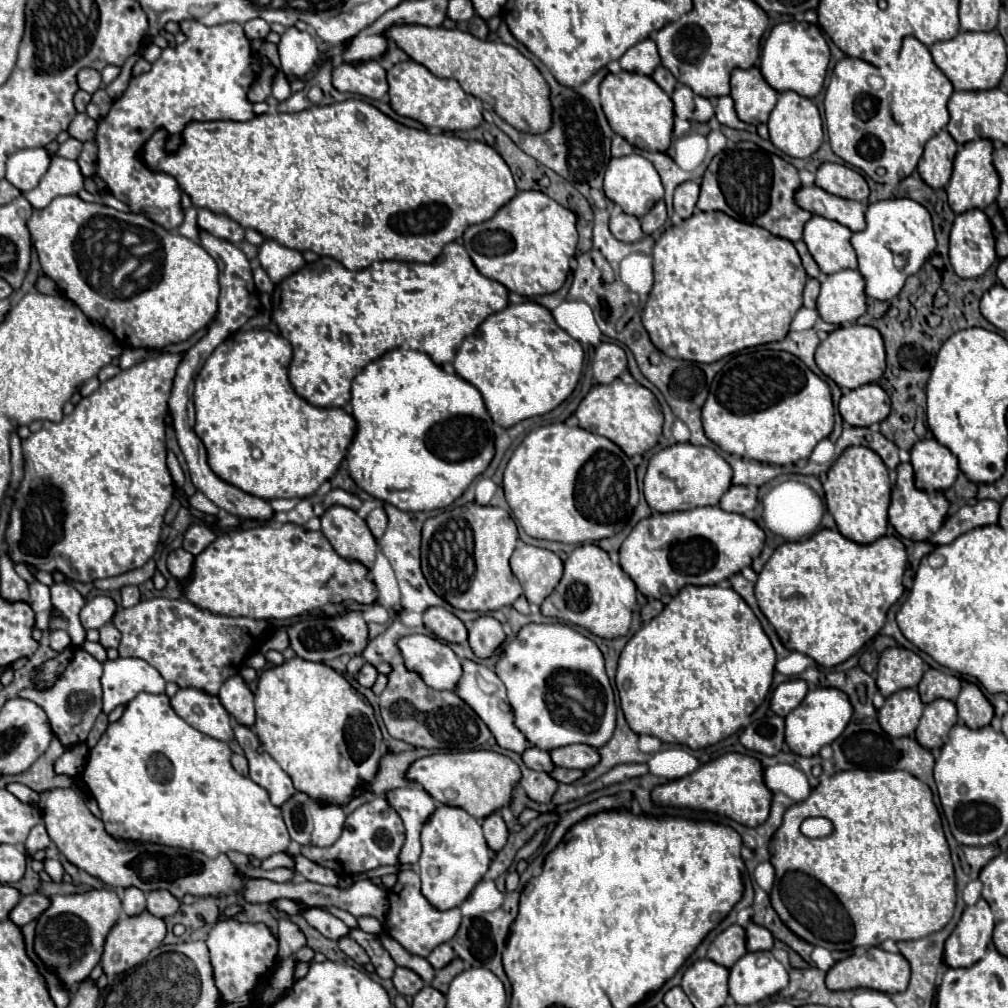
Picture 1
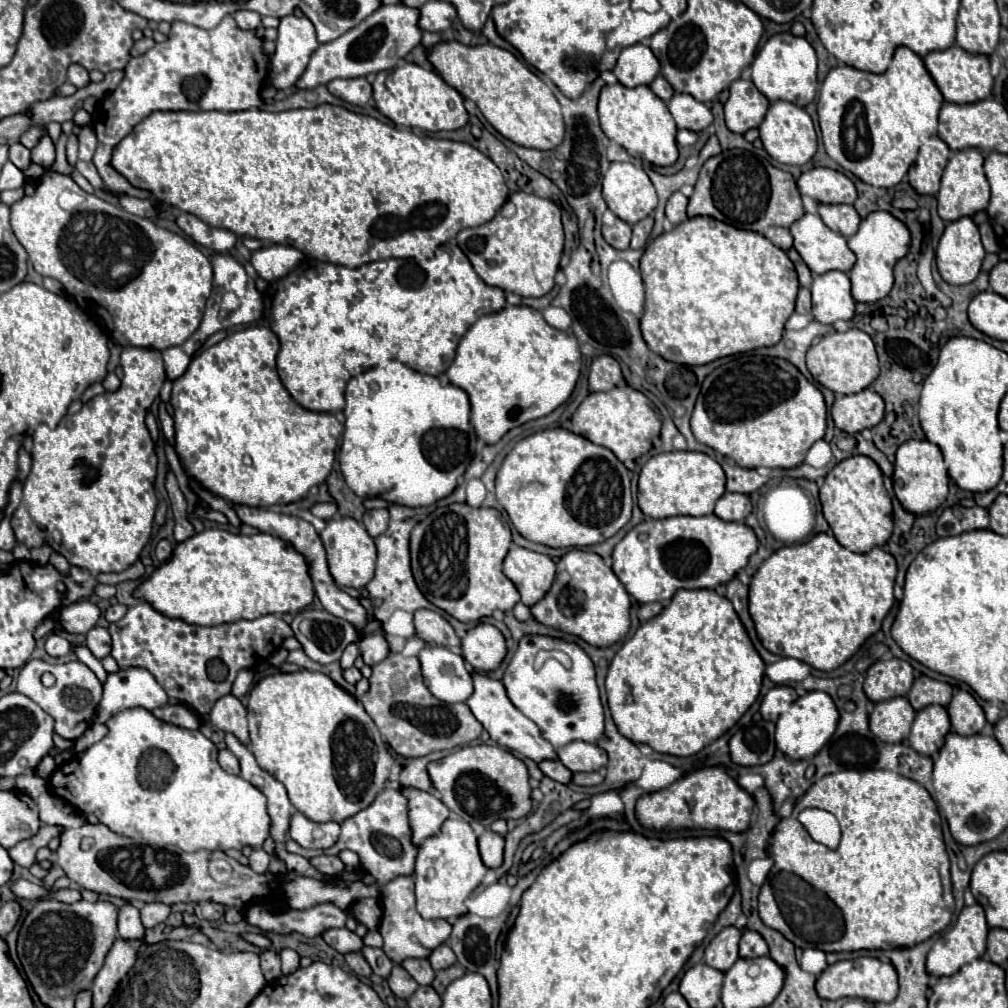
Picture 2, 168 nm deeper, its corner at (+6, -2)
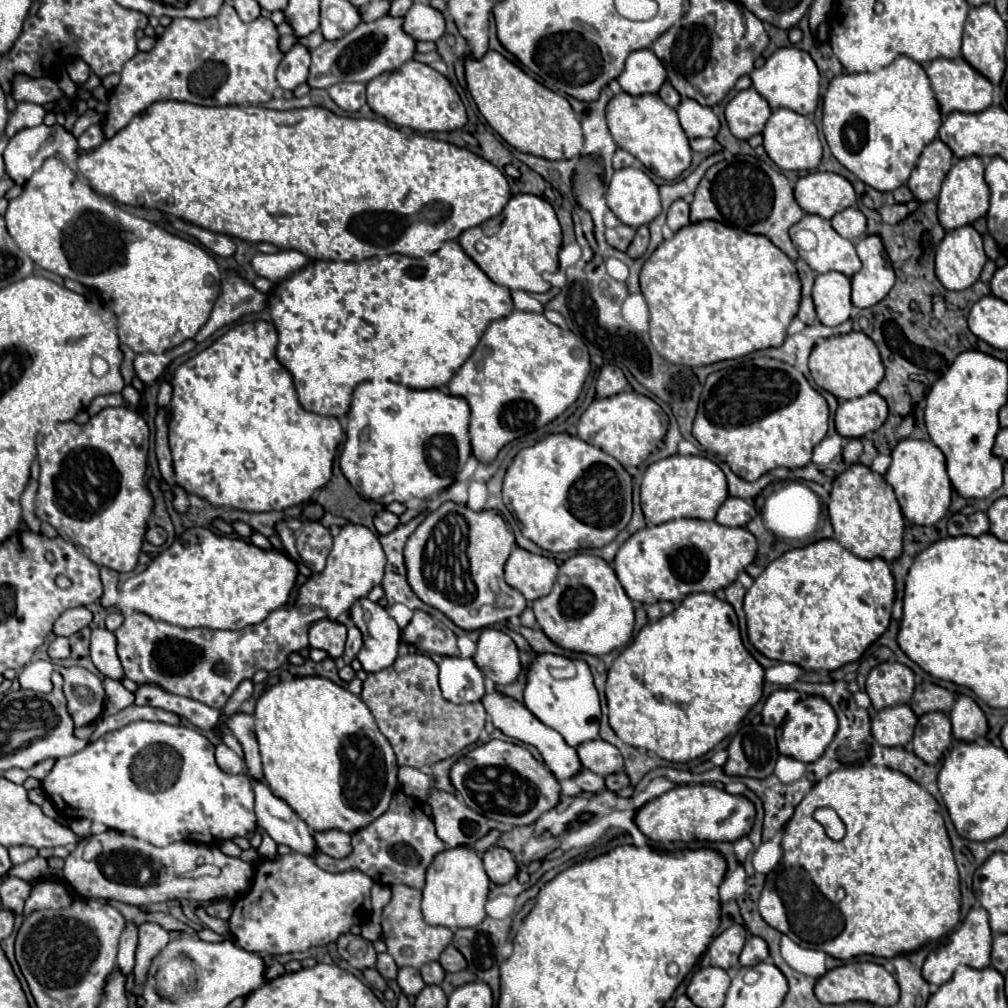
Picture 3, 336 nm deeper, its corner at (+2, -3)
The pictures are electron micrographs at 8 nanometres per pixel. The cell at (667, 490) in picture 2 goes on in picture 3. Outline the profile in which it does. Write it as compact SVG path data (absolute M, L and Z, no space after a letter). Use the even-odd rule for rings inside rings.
M669 456L653 462L641 482L641 509L651 524L663 524L675 518L713 520L727 498L727 480L717 464L703 456Z

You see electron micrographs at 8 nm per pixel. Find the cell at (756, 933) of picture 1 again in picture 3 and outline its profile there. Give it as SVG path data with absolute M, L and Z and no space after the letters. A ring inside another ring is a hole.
M749 936L743 946L743 952L739 956L739 964L741 966L755 966L755 964L763 962L767 956L769 956L767 942L759 936Z

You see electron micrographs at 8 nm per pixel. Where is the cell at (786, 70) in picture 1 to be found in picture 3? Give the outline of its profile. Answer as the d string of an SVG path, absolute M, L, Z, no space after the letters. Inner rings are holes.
M793 46L781 48L773 56L769 56L765 66L755 68L751 72L751 80L753 80L753 88L769 102L769 106L773 110L789 108L793 112L809 116L817 108L817 102L819 102L819 70L807 52L801 52Z

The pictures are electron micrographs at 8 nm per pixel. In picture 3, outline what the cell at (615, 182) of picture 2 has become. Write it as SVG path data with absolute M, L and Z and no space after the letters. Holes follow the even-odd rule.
M621 168L607 188L607 206L627 226L649 224L661 212L659 190L653 180L637 168Z

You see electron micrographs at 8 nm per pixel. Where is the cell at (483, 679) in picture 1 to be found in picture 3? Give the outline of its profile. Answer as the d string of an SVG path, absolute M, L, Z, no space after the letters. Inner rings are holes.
M495 692L495 694L485 694L483 706L485 706L487 714L491 716L495 728L499 728L505 736L535 746L541 752L545 766L557 776L557 780L575 778L583 770L583 764L577 756L577 750L573 746L569 746L559 732L555 732L553 728L545 726L539 718L535 718L523 704L515 704L515 700L507 700L507 696L503 696L501 692Z

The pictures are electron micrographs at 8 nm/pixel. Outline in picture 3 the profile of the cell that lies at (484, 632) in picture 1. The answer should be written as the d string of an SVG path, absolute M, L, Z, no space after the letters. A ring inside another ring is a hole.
M493 628L481 632L473 660L495 684L513 684L521 672L519 648L507 634Z

